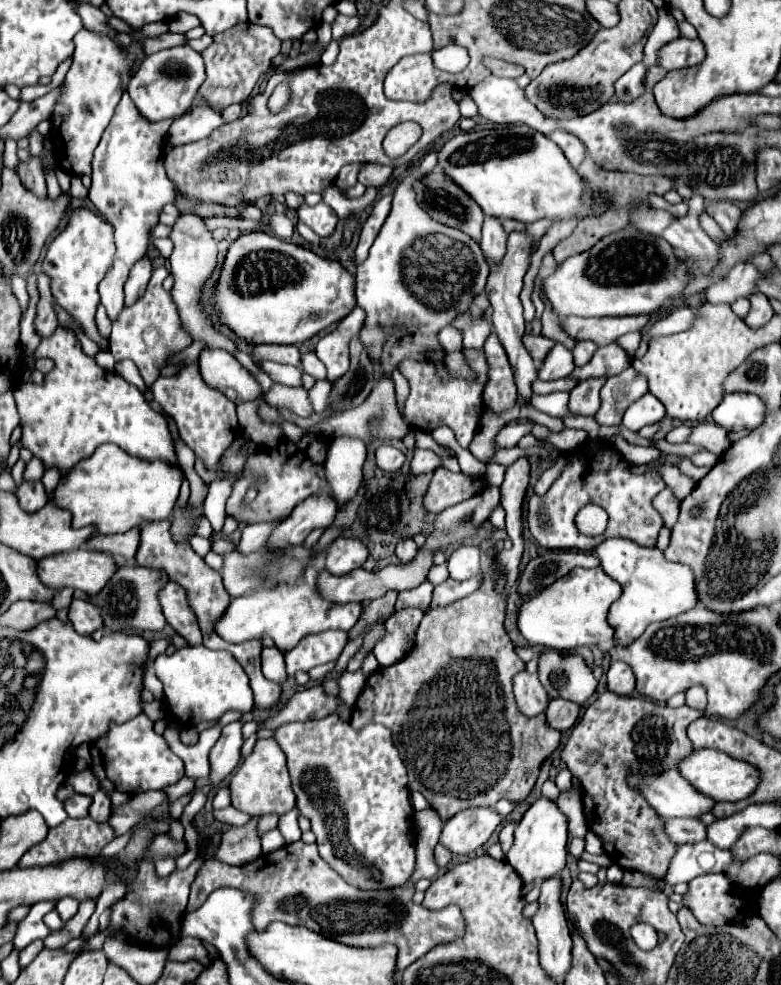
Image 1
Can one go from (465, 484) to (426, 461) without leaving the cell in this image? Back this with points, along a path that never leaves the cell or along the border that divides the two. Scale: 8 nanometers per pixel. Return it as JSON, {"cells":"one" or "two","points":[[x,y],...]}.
{"cells":"two","points":[[432,473],[436,469],[439,469],[440,467],[446,468],[447,470],[450,470],[453,473],[461,472]]}

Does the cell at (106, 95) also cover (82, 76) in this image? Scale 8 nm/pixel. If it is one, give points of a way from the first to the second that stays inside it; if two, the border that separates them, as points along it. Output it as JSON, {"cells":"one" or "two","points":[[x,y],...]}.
{"cells":"one","points":[[93,87]]}

